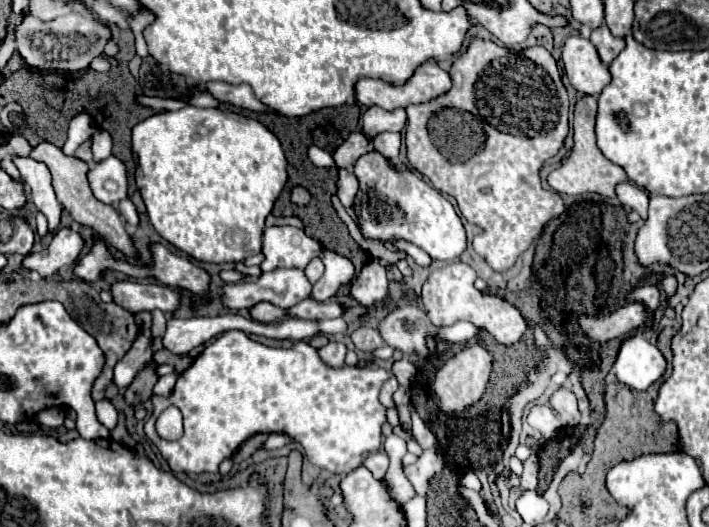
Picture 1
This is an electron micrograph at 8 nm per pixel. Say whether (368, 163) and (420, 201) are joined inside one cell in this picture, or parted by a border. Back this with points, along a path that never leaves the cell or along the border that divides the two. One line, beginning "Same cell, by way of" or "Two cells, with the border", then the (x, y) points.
Same cell, by way of (386, 190)

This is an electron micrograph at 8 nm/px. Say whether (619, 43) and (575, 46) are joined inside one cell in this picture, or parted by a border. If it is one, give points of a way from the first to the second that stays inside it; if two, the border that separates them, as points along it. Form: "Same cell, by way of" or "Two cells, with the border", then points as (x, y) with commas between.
Two cells, with the border (587, 36), (592, 45), (596, 47), (602, 63), (609, 66)

